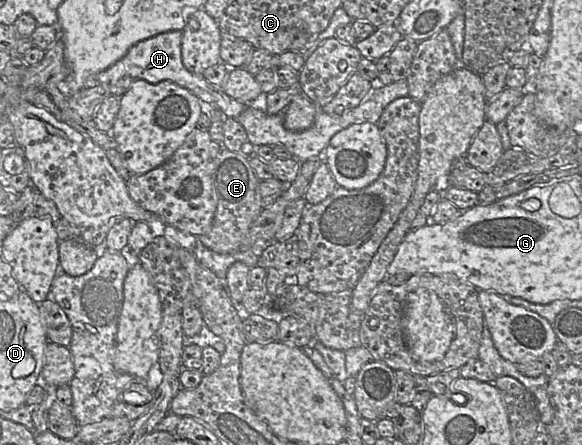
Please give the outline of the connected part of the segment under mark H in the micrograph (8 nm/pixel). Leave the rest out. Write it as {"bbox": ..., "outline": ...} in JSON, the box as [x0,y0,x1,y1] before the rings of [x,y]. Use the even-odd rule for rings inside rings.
{"bbox":[86,30,247,117],"outline":[[[174,30],[139,41],[116,63],[95,75],[89,76],[86,81],[86,87],[100,84],[111,95],[121,97],[135,80],[142,79],[151,84],[168,80],[193,93],[198,98],[200,107],[201,103],[204,102],[215,104],[225,117],[238,117],[247,104],[228,96],[221,90],[220,86],[209,83],[202,74],[188,71],[181,59],[181,38],[182,31]]]}

